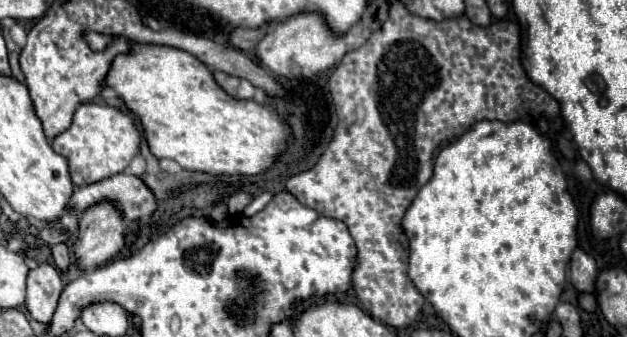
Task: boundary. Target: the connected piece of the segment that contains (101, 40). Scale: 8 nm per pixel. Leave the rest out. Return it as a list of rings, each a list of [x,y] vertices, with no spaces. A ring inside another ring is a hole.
[[[87,33],[85,39],[87,39],[87,43],[91,45],[91,49],[95,49],[95,51],[103,51],[103,49],[111,43],[113,37],[109,37],[109,35],[101,35],[101,33]]]

